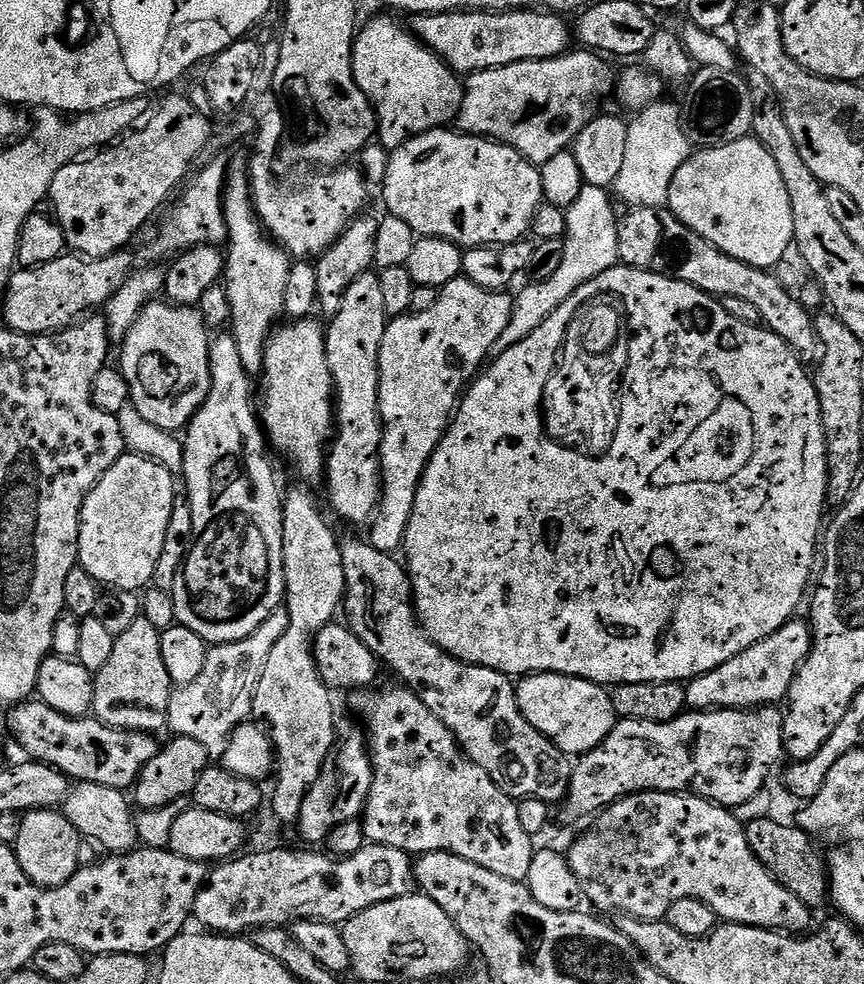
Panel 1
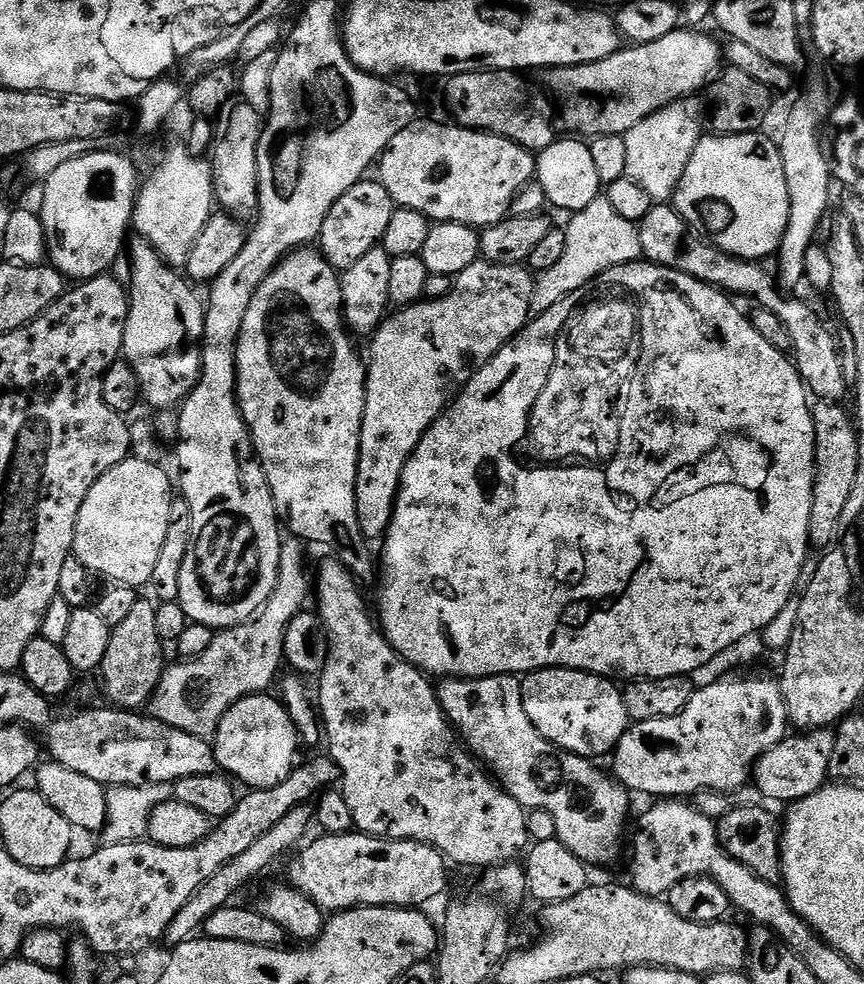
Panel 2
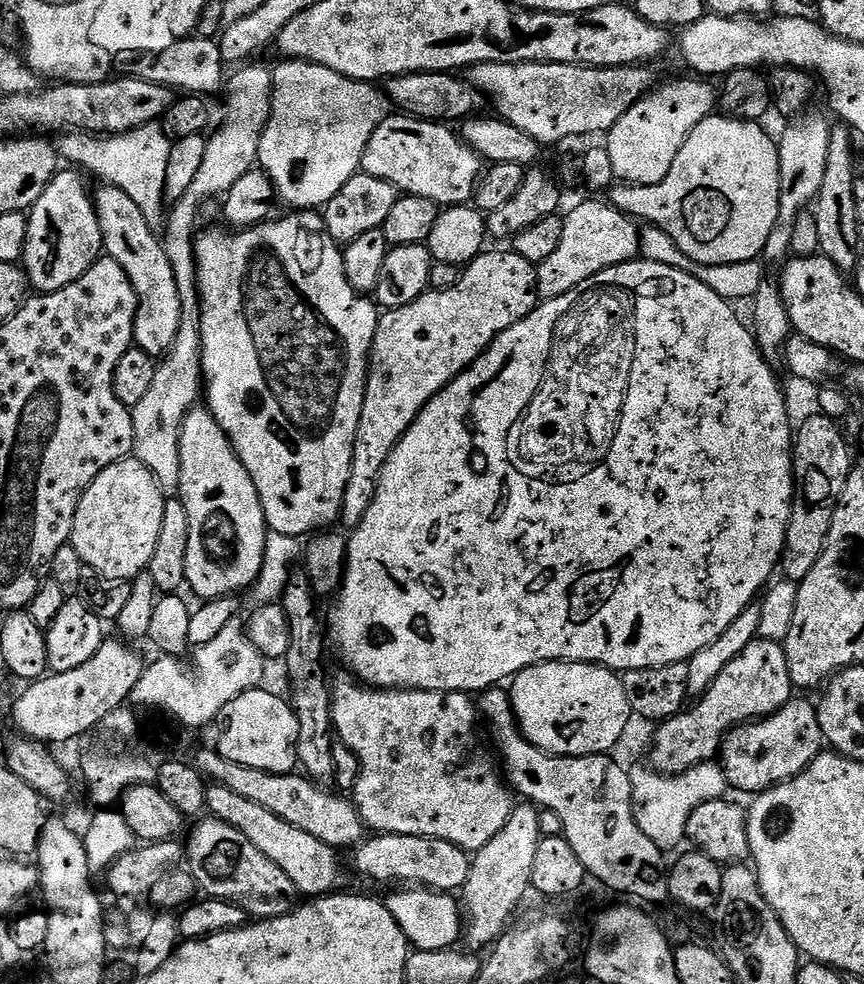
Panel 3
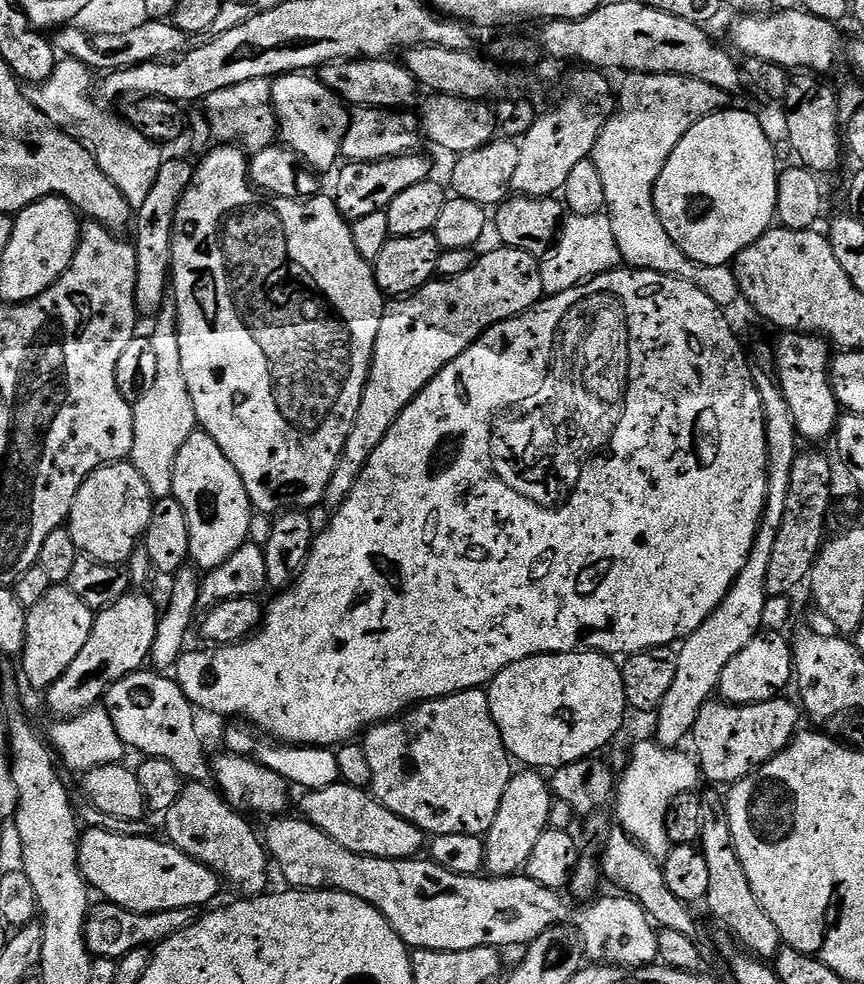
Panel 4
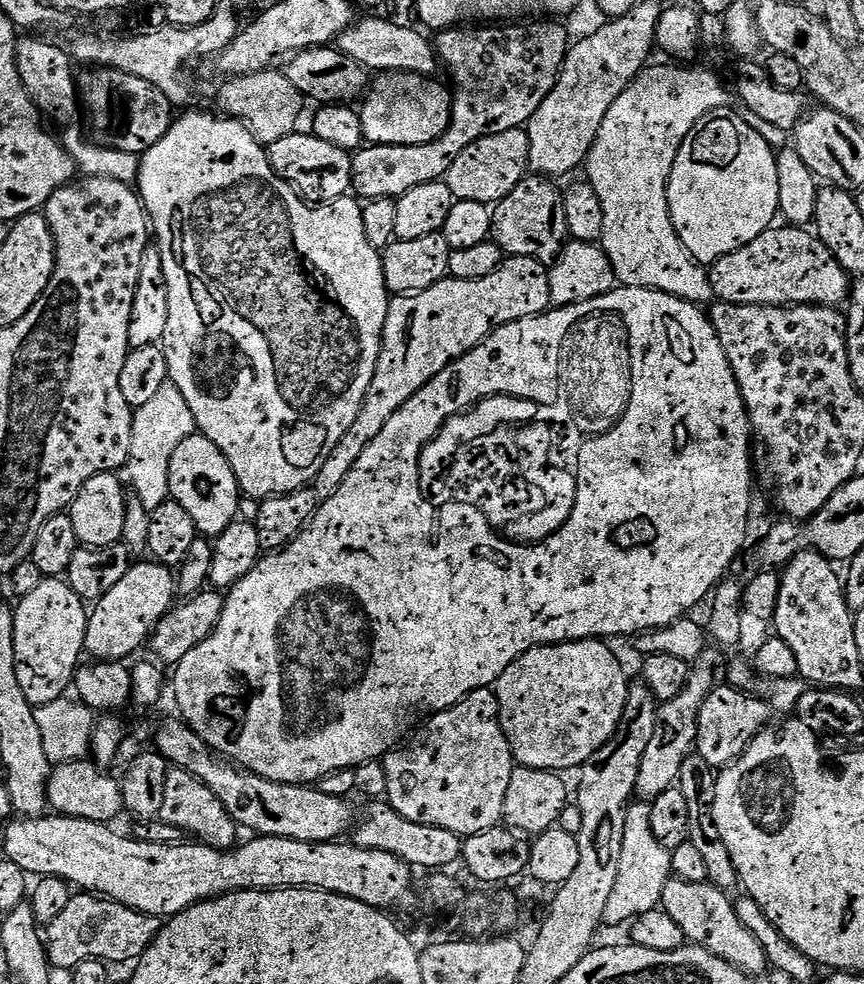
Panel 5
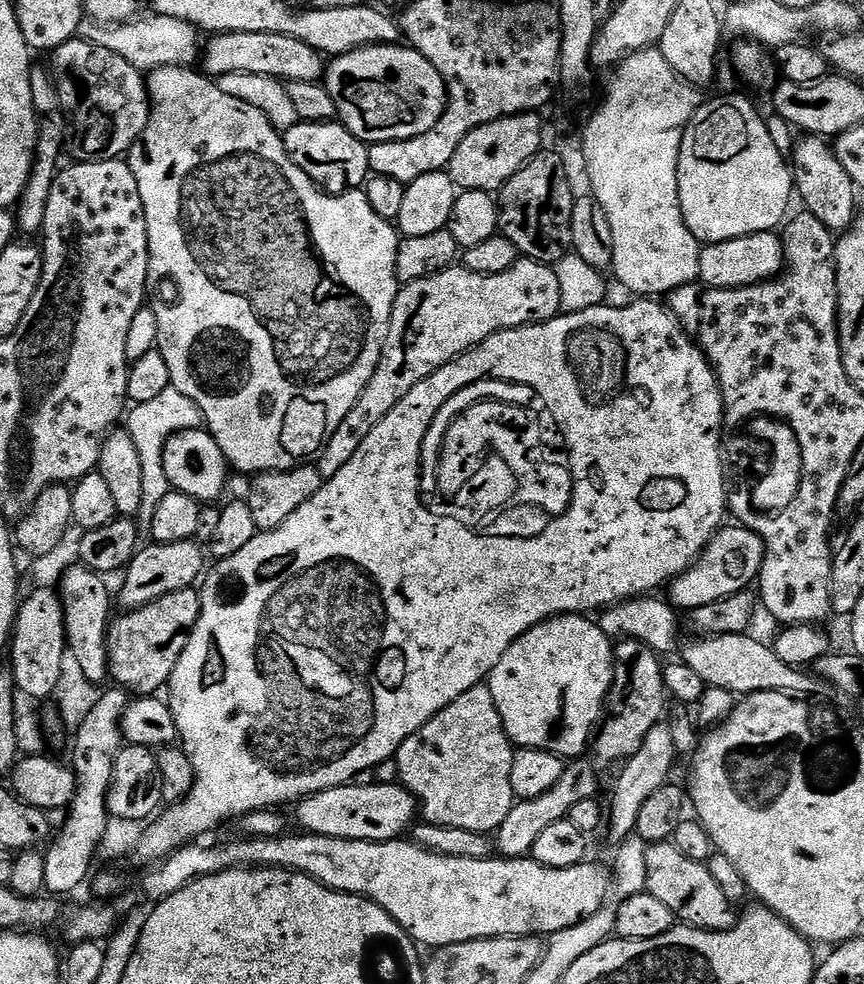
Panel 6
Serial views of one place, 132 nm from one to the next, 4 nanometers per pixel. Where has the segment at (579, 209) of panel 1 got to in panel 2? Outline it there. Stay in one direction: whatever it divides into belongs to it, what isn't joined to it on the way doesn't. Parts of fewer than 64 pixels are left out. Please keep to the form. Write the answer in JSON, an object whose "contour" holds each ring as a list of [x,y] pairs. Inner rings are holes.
{"contour":[[[598,198],[590,202],[590,206],[580,212],[571,213],[568,226],[563,229],[565,234],[565,252],[561,256],[559,270],[551,273],[552,280],[560,284],[564,276],[560,271],[577,272],[580,278],[595,278],[609,268],[619,264],[630,264],[641,259],[640,233],[637,225],[631,220],[622,218],[614,206],[610,206],[607,198]]]}

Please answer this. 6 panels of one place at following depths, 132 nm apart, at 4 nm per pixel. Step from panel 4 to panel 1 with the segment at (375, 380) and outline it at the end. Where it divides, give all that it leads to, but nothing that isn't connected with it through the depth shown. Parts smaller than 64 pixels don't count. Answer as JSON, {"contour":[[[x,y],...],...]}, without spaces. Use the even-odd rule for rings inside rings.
{"contour":[[[463,278],[451,280],[439,289],[430,310],[389,319],[380,347],[380,503],[366,535],[367,543],[372,544],[374,550],[396,554],[403,549],[404,535],[408,532],[410,514],[414,510],[414,498],[428,459],[444,437],[462,393],[485,367],[486,361],[493,355],[498,337],[510,322],[513,297],[508,295],[507,291],[487,292]]]}

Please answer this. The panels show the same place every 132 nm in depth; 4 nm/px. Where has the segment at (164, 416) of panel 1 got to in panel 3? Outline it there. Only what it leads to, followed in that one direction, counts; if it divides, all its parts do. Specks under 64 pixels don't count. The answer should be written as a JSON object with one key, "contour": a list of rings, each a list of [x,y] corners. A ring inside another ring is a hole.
{"contour":[[[104,184],[94,192],[94,203],[106,254],[114,258],[114,262],[118,262],[122,270],[126,270],[126,278],[130,278],[134,286],[136,317],[132,338],[135,347],[143,350],[147,356],[163,357],[170,350],[178,332],[180,299],[174,282],[174,272],[166,258],[161,237],[152,233],[153,225],[146,218],[146,214],[138,210],[130,194],[118,190],[112,184]]]}

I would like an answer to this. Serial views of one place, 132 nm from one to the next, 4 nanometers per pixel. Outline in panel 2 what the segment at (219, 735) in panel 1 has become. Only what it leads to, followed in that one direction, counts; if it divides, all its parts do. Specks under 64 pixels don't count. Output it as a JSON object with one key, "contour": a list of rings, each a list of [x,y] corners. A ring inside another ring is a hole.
{"contour":[[[291,534],[285,537],[280,544],[280,557],[276,560],[276,589],[273,590],[268,605],[257,614],[256,620],[250,621],[249,624],[240,622],[234,628],[223,629],[219,634],[213,635],[212,644],[201,656],[180,662],[184,664],[169,663],[165,667],[156,691],[152,693],[150,712],[156,719],[166,722],[166,726],[174,726],[195,736],[211,737],[232,704],[247,696],[271,689],[272,679],[275,678],[280,666],[282,667],[285,628],[289,620],[305,607],[304,599],[307,596],[309,599],[310,596],[310,580],[309,577],[308,580],[304,577],[305,541]]]}

